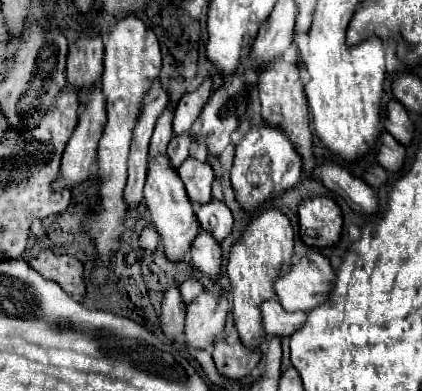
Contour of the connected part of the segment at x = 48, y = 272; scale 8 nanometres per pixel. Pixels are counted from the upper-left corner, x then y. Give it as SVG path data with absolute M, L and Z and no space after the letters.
M50 249L40 251L40 255L28 261L32 269L36 269L44 279L56 281L66 293L70 293L76 301L86 297L86 281L84 281L84 265L72 255L58 255Z

